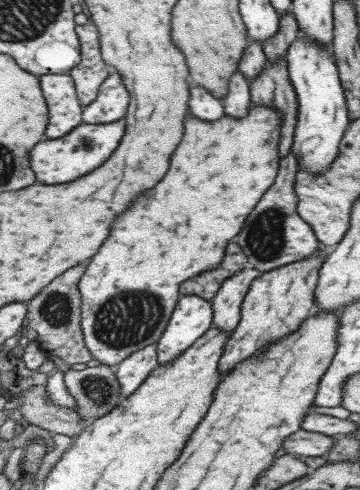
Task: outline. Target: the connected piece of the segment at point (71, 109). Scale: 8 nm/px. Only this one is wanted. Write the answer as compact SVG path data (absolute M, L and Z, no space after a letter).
M68 73L41 75L37 78L49 115L44 137L63 137L82 122L83 107L79 105L73 80Z

